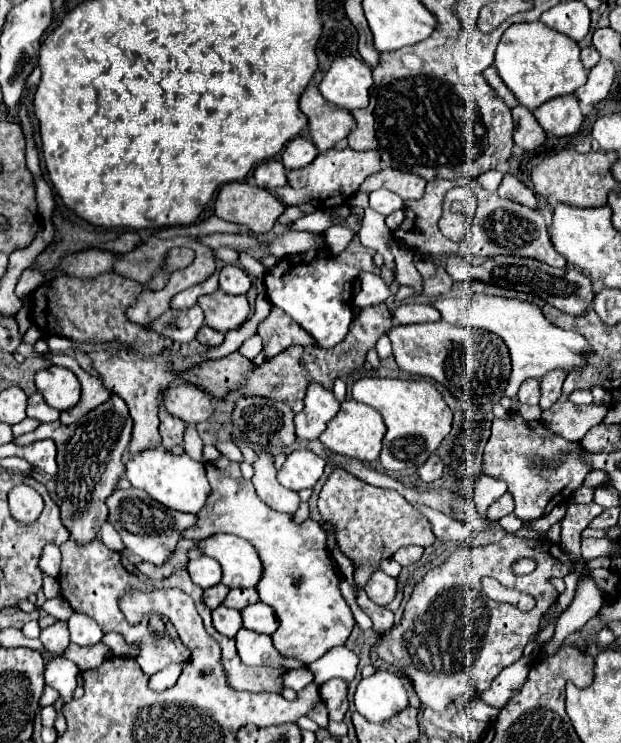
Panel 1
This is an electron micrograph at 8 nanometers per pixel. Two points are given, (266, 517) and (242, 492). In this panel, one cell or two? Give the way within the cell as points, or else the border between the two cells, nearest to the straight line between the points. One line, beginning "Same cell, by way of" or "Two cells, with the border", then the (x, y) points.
Same cell, by way of (251, 508)

